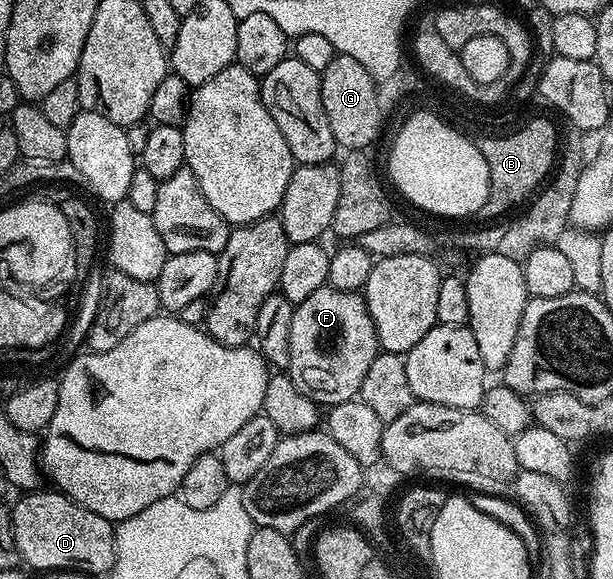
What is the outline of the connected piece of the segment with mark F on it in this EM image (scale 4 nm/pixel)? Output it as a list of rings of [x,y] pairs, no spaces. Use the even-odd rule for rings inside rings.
[[[326,286],[296,306],[293,325],[289,325],[289,365],[285,371],[293,385],[313,402],[344,403],[360,394],[365,375],[380,351],[366,298],[358,291]]]

